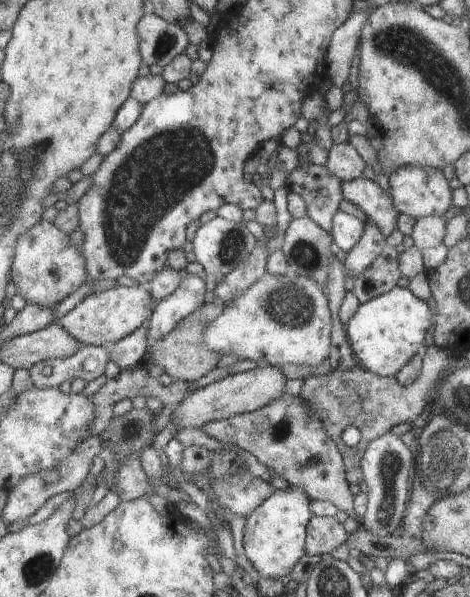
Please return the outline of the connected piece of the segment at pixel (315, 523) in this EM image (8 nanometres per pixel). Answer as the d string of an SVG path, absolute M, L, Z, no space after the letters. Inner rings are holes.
M311 516L306 527L305 551L310 555L329 555L339 545L347 543L349 533L337 517Z

